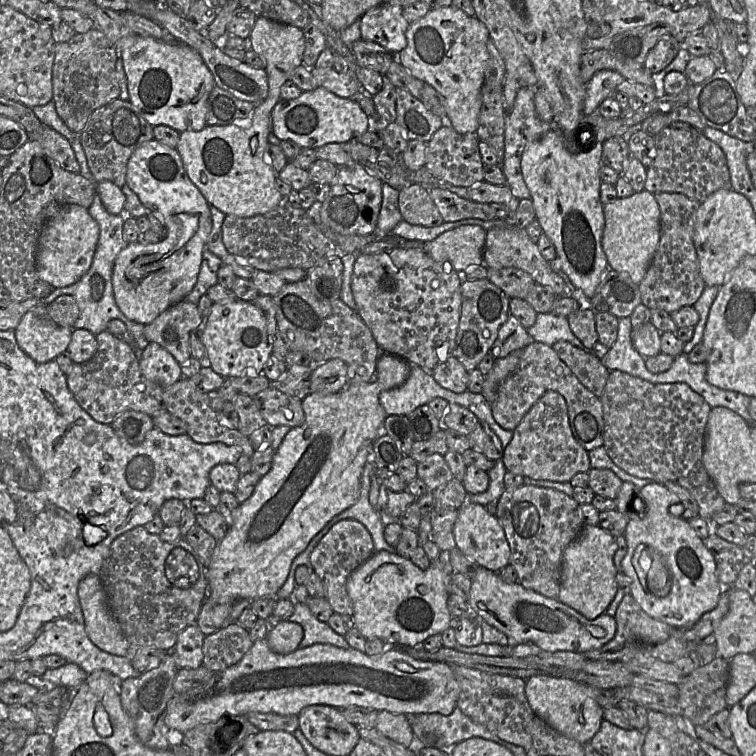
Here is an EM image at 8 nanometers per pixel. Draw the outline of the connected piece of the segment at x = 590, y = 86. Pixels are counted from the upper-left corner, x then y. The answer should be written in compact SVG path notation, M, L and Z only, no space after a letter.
M600 70L586 83L586 97L584 100L584 115L598 112L599 105L608 97L613 97L617 87L625 80L613 70Z

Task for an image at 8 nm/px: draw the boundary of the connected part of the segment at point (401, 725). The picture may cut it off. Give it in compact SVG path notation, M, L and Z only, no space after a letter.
M385 710L379 711L374 728L384 736L412 750L418 751L424 747L416 739L412 731L410 717L407 715L394 714Z

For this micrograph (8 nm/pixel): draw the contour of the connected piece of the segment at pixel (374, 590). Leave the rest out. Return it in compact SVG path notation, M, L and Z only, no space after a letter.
M375 552L368 560L353 571L347 580L347 592L353 604L353 615L351 616L353 626L357 628L367 640L380 639L388 644L394 644L396 647L414 647L430 636L443 633L445 630L450 628L450 621L452 618L447 606L448 577L451 573L452 569L449 563L449 552L441 552L440 557L432 561L431 565L427 569L419 568L409 559L398 555L396 552Z

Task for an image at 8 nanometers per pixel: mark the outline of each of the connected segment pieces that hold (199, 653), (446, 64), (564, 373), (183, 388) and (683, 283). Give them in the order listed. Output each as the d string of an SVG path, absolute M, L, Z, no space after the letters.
M191 625L181 631L173 648L179 668L198 668L203 664L203 644L206 635Z
M448 6L430 10L423 18L410 23L406 31L407 46L395 59L414 77L430 84L444 98L447 123L457 132L473 133L479 126L482 87L490 59L489 31L476 17Z
M533 341L522 349L520 362L499 387L496 399L490 403L492 416L504 429L513 431L521 422L531 407L548 391L556 391L562 395L567 404L569 424L576 441L587 451L603 446L604 444L604 419L603 405L600 397L588 390L570 368L559 358L551 346Z
M181 378L169 387L163 387L162 404L164 408L175 417L183 420L187 425L187 435L197 443L210 444L221 442L229 446L239 447L244 455L251 457L254 448L248 437L238 429L232 428L230 423L219 412L209 405L208 394L201 390L192 380Z
M659 192L654 194L661 219L661 235L652 262L639 284L642 304L669 314L686 306L694 306L707 287L703 280L694 245L694 225L699 201L681 193Z

